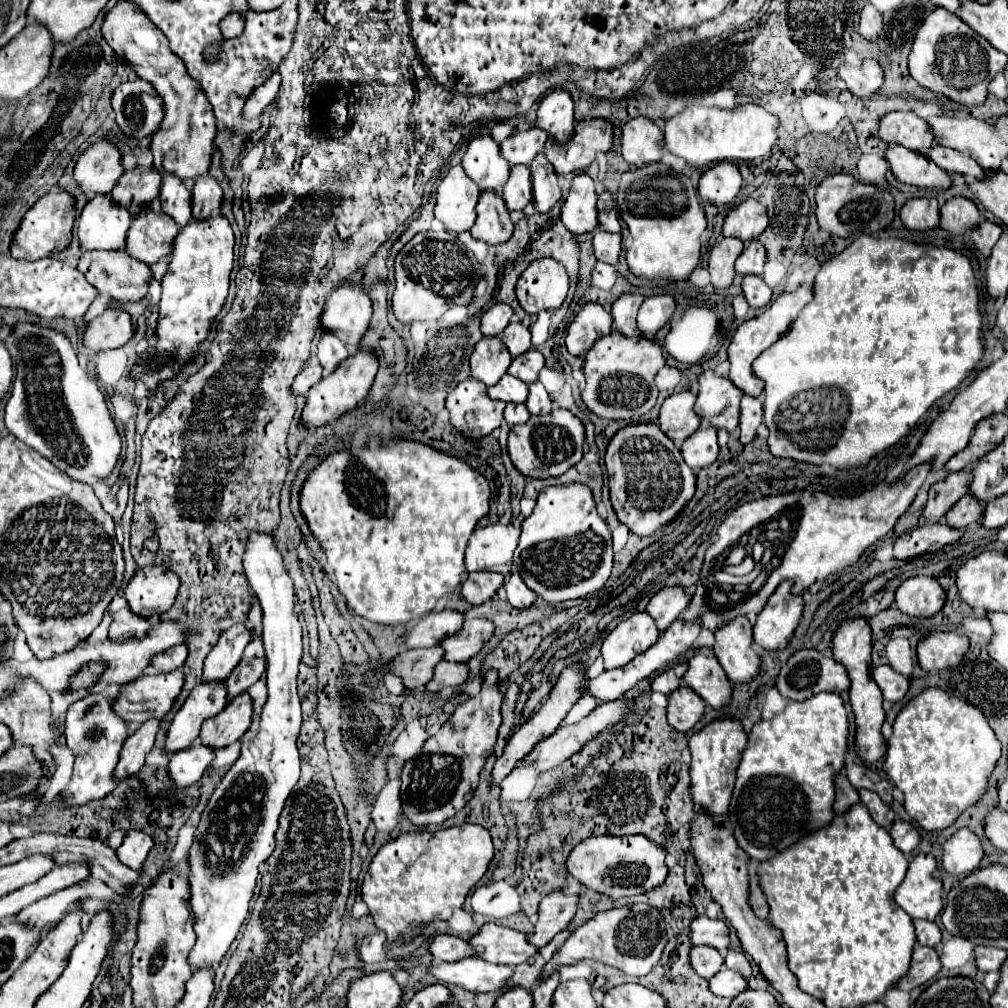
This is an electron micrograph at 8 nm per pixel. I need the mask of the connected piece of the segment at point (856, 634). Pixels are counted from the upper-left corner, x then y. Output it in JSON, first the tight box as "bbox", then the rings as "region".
{"bbox":[832,616,886,764],"region":[[[854,616],[844,620],[832,638],[832,656],[838,664],[842,664],[850,676],[850,704],[856,714],[856,736],[854,736],[854,750],[866,762],[872,764],[886,754],[886,742],[880,732],[884,722],[884,708],[882,708],[882,692],[872,680],[870,674],[870,652],[872,652],[872,630],[868,618]]]}

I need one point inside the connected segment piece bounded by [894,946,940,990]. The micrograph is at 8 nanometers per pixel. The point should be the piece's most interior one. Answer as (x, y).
(925, 964)

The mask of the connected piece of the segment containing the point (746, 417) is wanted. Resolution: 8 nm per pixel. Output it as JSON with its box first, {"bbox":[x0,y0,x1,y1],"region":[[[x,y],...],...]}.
{"bbox":[740,396,764,444],"region":[[[744,396],[742,398],[742,406],[740,406],[740,442],[748,444],[754,436],[756,436],[756,428],[760,426],[762,418],[764,418],[764,404],[762,398],[752,398],[752,396]]]}

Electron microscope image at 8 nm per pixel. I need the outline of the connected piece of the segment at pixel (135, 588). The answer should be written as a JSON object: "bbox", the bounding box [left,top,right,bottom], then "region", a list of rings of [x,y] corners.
{"bbox":[124,564,180,618],"region":[[[152,564],[138,568],[132,580],[128,582],[124,596],[134,614],[150,618],[154,614],[166,612],[176,600],[180,580],[166,566]]]}

